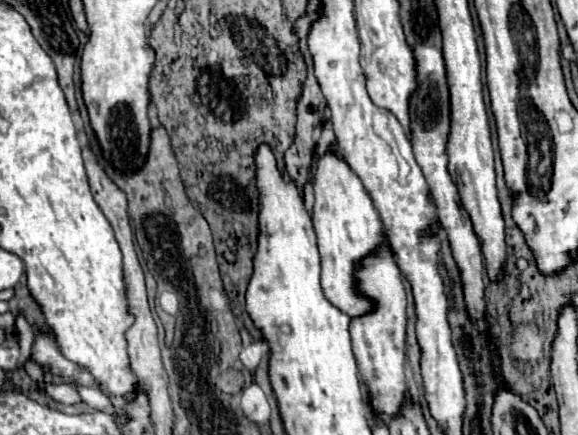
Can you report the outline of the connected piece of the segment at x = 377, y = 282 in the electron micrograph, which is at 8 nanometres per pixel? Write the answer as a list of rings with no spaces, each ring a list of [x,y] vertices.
[[[382,245],[370,257],[366,257],[356,269],[356,279],[358,279],[358,291],[376,303],[374,313],[368,313],[366,317],[354,317],[350,323],[350,335],[352,335],[352,347],[354,347],[354,355],[358,363],[360,383],[364,385],[364,391],[368,395],[372,413],[394,419],[394,413],[400,413],[404,405],[408,403],[408,379],[406,379],[406,367],[404,367],[408,349],[406,349],[406,291],[402,285],[402,273],[394,261],[390,247]]]

